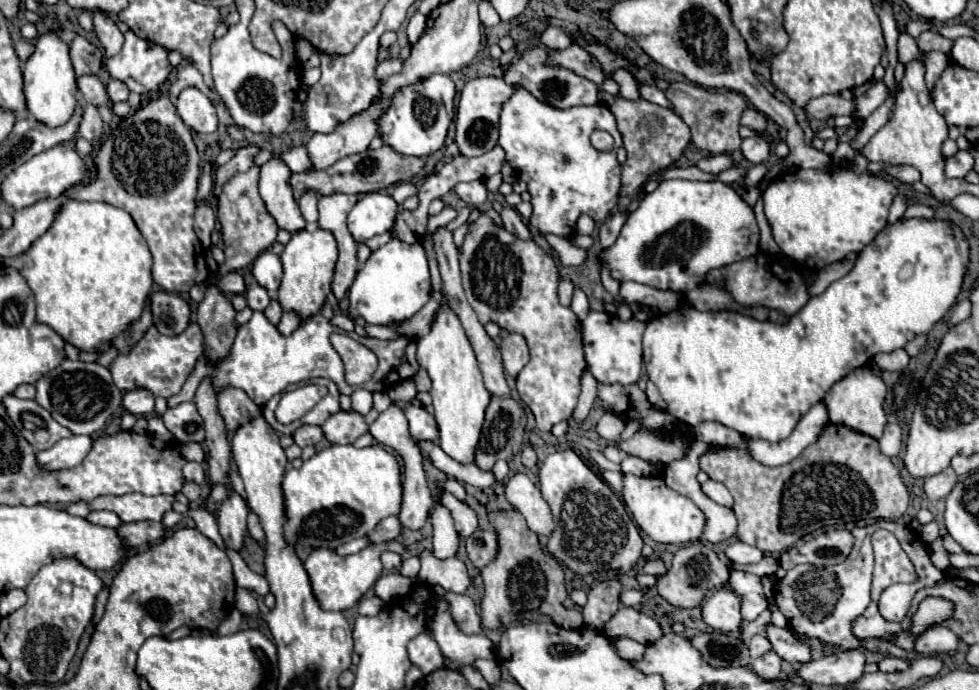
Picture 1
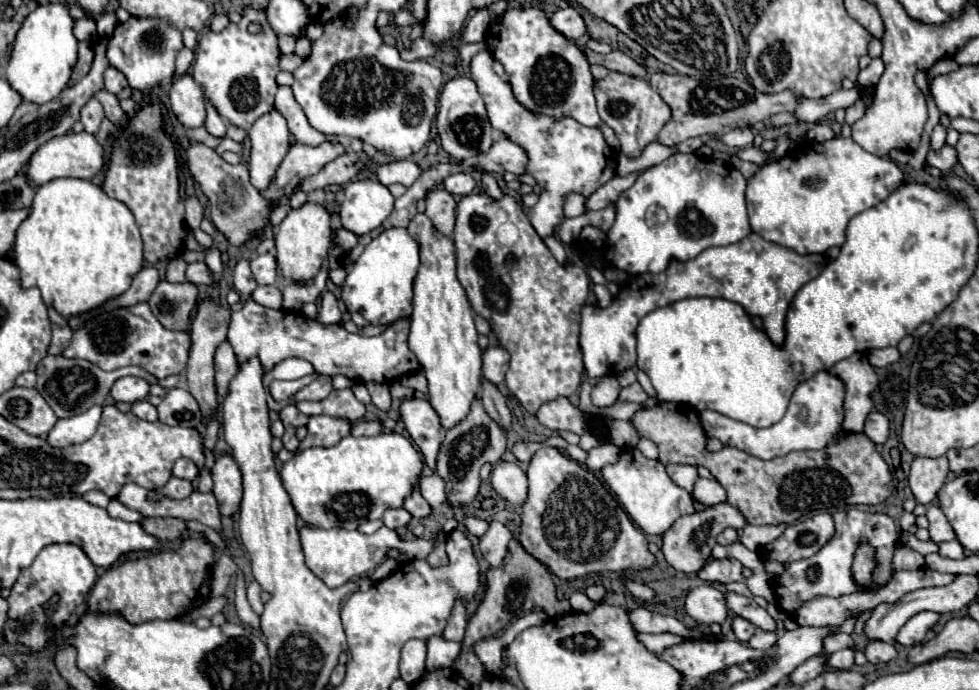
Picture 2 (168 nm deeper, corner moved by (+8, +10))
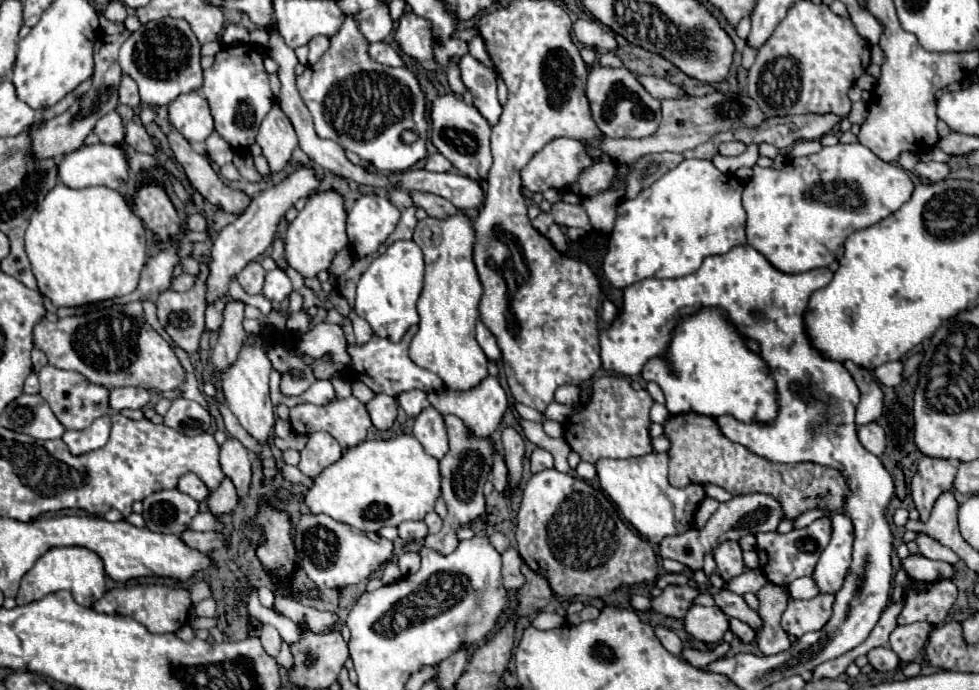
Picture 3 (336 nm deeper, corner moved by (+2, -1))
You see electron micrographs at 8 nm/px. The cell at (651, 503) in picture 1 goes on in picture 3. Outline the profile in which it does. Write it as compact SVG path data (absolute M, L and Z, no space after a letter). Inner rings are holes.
M646 454L626 460L602 458L596 462L598 480L625 520L628 520L648 542L660 544L671 535L682 534L694 524L694 512L702 502L700 486L674 488L668 482L668 454Z

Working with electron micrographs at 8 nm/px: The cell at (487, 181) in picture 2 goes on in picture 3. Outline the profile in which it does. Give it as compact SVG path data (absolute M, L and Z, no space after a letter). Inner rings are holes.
M444 94L432 102L430 120L432 120L432 144L438 148L438 152L444 158L448 158L460 174L476 182L486 182L492 166L492 154L490 154L492 128L486 122L486 118L478 112L478 108L474 104L466 104L462 96Z

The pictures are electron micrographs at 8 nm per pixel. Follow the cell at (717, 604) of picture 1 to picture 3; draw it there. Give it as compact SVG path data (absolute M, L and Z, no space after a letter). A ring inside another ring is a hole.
M692 606L684 620L688 634L706 644L718 644L728 630L728 616L718 606Z

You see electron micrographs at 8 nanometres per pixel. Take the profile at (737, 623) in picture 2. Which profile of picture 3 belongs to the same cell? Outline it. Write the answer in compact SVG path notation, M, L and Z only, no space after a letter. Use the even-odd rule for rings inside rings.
M736 618L730 620L730 630L732 630L744 644L750 644L750 642L756 638L756 632L754 632L748 624L744 624L744 622L736 620Z

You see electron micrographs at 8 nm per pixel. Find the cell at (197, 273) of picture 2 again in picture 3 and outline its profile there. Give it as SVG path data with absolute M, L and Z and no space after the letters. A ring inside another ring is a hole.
M182 274L182 276L178 276L176 280L172 280L170 290L186 292L186 290L190 290L190 288L194 286L194 282L196 282L196 276L192 276L192 274Z

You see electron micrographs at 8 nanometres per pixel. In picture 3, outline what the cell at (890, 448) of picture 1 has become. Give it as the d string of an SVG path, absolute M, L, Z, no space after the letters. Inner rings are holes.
M870 422L866 426L860 426L858 428L858 438L862 442L862 446L876 454L876 456L882 456L884 450L886 450L886 434L882 430L882 426L878 422Z

